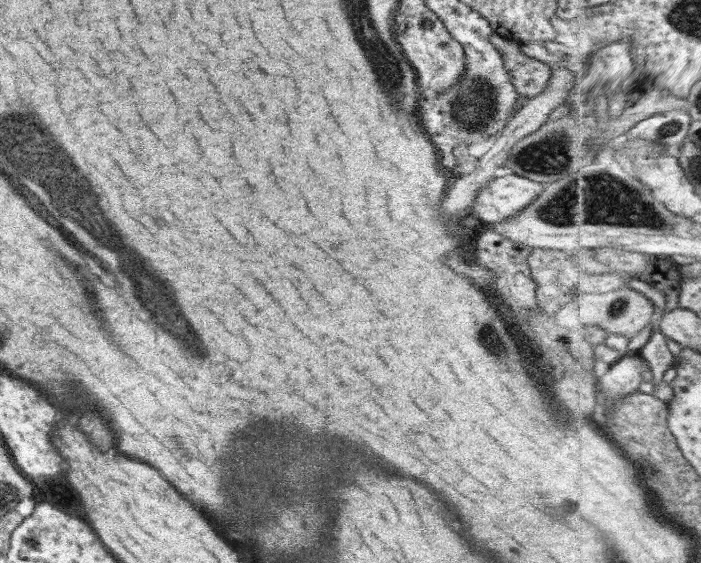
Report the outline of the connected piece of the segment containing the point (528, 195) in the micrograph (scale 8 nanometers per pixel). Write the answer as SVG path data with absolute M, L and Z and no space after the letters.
M514 173L495 177L478 192L478 196L470 205L469 213L484 224L512 220L512 216L520 214L522 209L534 204L542 190L544 184Z

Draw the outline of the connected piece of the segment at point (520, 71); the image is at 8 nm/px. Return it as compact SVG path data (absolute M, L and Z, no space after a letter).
M496 32L489 36L488 40L503 56L511 82L520 98L532 98L547 88L549 80L556 72L540 60L524 54L520 42L504 38Z

